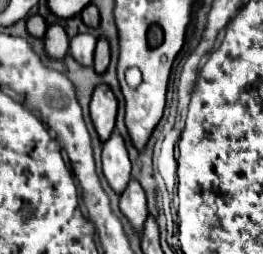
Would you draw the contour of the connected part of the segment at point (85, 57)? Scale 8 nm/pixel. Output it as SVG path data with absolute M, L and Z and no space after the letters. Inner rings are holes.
M83 33L83 35L73 37L73 39L71 39L71 43L69 43L71 57L73 57L77 63L81 63L83 67L93 65L95 43L97 43L97 39L95 39L95 37L91 37L89 33Z

